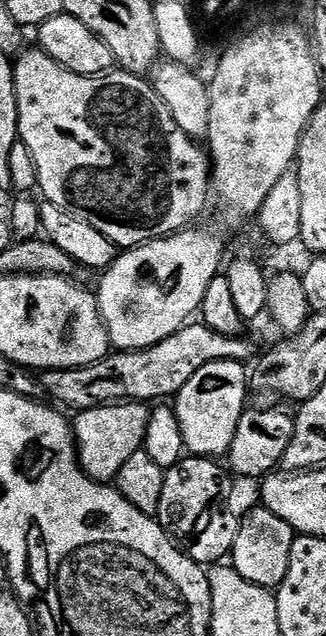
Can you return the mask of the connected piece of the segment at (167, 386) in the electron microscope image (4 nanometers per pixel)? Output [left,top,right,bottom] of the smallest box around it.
[42,323,257,411]

